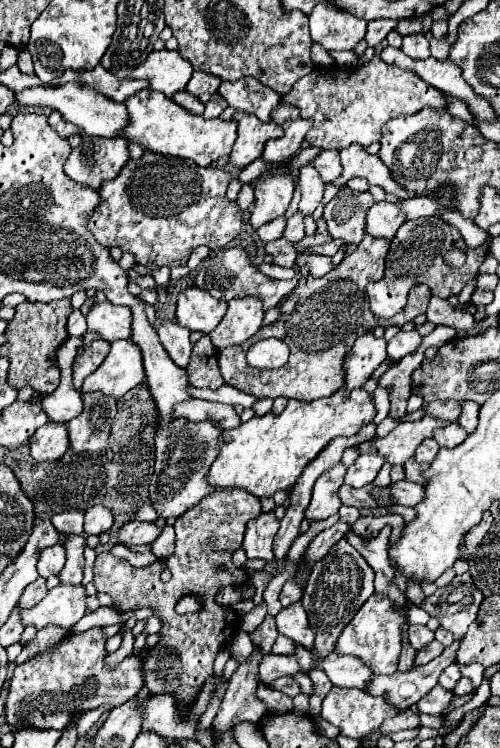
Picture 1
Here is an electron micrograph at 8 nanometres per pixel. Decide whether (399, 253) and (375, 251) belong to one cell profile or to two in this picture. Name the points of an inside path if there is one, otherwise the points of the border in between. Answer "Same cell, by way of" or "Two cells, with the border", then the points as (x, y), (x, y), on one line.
Two cells, with the border (390, 242), (390, 249), (385, 261), (385, 270), (383, 278), (375, 282), (370, 282), (366, 288), (370, 306)

